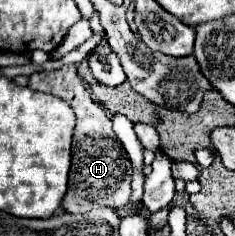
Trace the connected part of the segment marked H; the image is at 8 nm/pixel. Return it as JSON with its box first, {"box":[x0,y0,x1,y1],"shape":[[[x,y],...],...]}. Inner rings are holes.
{"box":[28,65,132,213],"shape":[[[64,65],[56,71],[38,71],[30,75],[28,87],[32,91],[52,93],[64,99],[76,113],[76,129],[72,141],[72,169],[68,179],[68,193],[62,201],[62,207],[68,213],[88,213],[96,207],[112,207],[124,209],[130,201],[130,175],[132,165],[118,141],[116,133],[112,131],[112,123],[106,111],[92,99],[90,91],[84,87],[82,79],[78,77],[76,65]]]}

